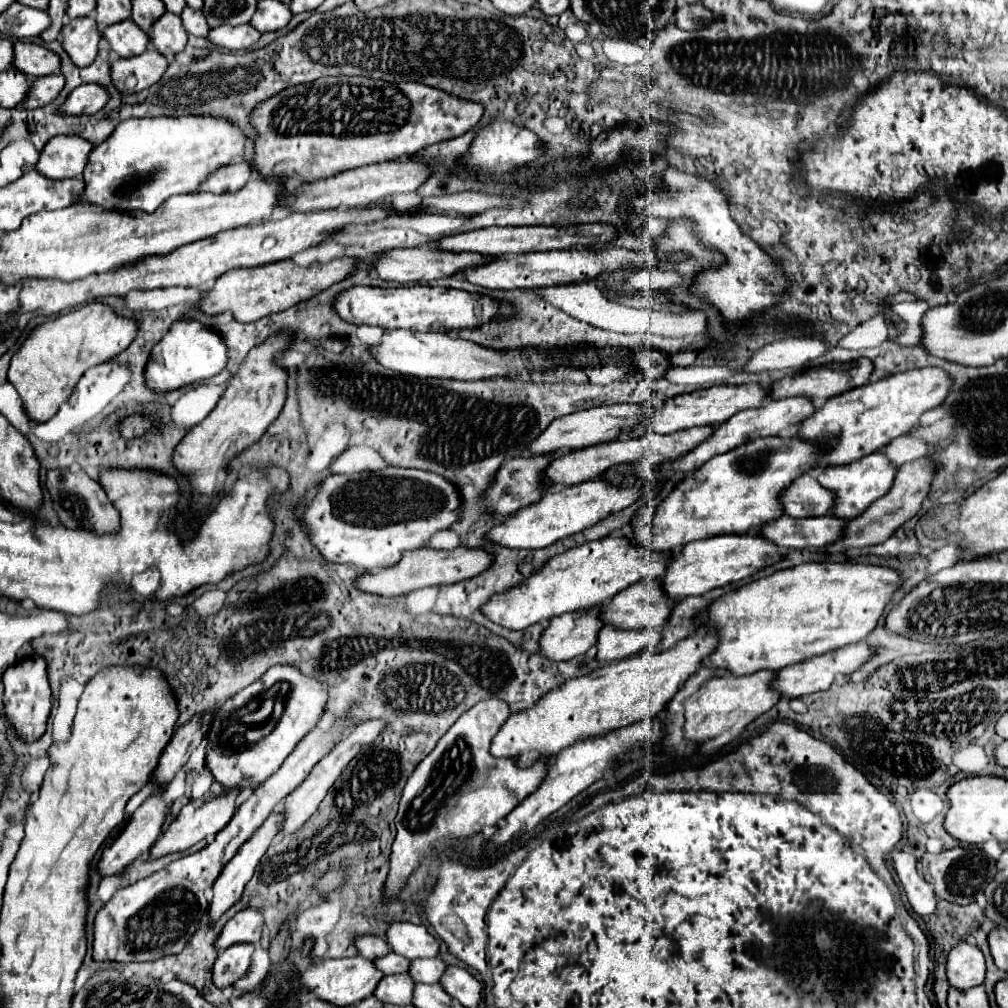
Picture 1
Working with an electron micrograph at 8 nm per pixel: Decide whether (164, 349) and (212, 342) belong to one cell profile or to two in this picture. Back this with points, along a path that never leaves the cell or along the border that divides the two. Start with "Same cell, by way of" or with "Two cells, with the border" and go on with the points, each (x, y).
Same cell, by way of (188, 338)

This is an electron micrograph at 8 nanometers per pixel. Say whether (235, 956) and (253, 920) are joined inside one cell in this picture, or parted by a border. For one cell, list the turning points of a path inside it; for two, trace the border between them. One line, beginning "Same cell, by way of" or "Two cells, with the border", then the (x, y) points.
Two cells, with the border (218, 953), (224, 952), (225, 950), (228, 950), (230, 947), (237, 946), (240, 943), (254, 944)

